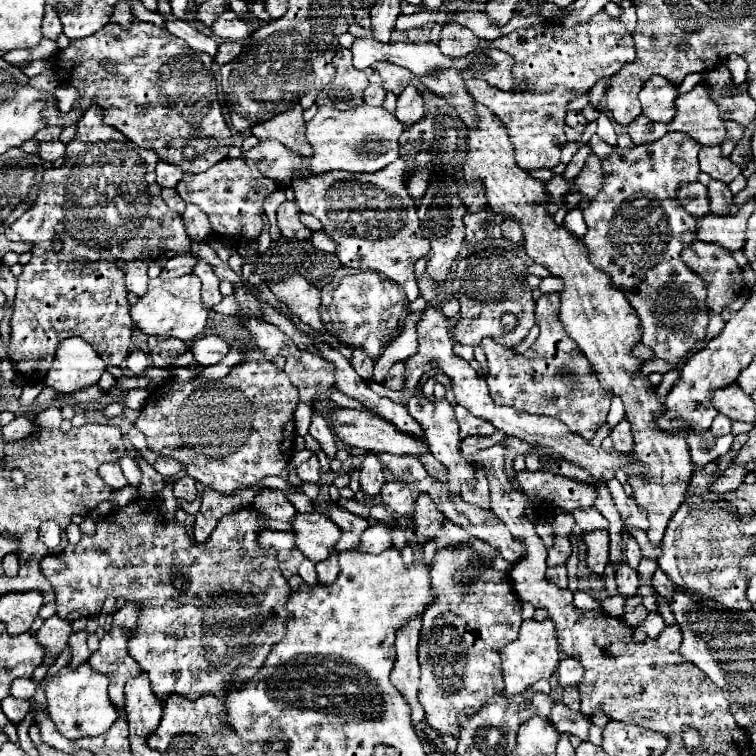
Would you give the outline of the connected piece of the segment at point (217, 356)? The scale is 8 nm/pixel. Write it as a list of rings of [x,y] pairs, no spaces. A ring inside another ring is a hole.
[[[211,334],[211,336],[197,338],[191,346],[191,352],[193,352],[197,364],[213,366],[213,364],[219,364],[221,358],[229,352],[229,346],[227,346],[225,338]]]

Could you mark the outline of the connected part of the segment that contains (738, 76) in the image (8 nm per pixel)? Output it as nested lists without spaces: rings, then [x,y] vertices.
[[[727,56],[727,68],[731,72],[731,82],[733,84],[743,84],[745,82],[745,72],[747,72],[747,62],[741,56]]]

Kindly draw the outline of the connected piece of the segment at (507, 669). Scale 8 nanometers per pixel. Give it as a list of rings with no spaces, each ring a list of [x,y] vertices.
[[[523,620],[519,638],[505,644],[501,650],[501,662],[503,662],[503,680],[505,680],[505,696],[525,692],[529,686],[533,686],[539,680],[549,680],[555,668],[559,666],[559,646],[557,646],[557,634],[555,624],[551,620]]]

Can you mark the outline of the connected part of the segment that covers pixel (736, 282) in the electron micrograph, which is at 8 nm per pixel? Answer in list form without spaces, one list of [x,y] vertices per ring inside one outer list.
[[[695,240],[693,244],[685,246],[681,252],[681,260],[687,264],[689,270],[693,270],[695,274],[699,274],[699,278],[705,282],[707,286],[707,306],[711,312],[719,314],[723,312],[723,308],[727,304],[731,304],[735,300],[735,296],[741,292],[743,288],[743,278],[741,278],[741,268],[737,266],[735,258],[731,256],[731,252],[719,244],[709,244],[709,242],[699,242]]]

